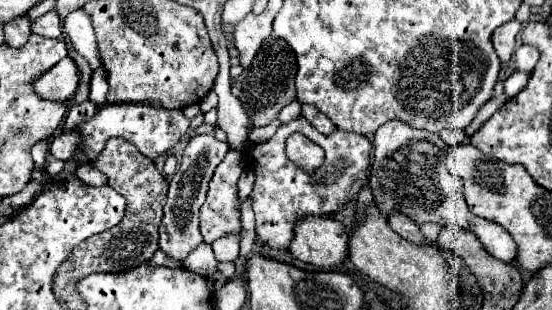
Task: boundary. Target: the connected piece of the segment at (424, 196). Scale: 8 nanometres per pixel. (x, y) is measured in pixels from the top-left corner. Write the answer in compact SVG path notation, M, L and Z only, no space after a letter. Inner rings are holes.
M392 120L380 126L374 138L376 146L370 172L370 188L374 194L374 204L384 218L388 218L392 212L402 212L418 226L436 222L440 226L468 230L476 234L476 238L480 238L480 244L484 246L484 250L488 250L488 254L504 262L514 262L516 244L512 236L502 226L478 218L468 210L468 204L462 196L460 178L452 176L446 168L448 146L440 136Z

